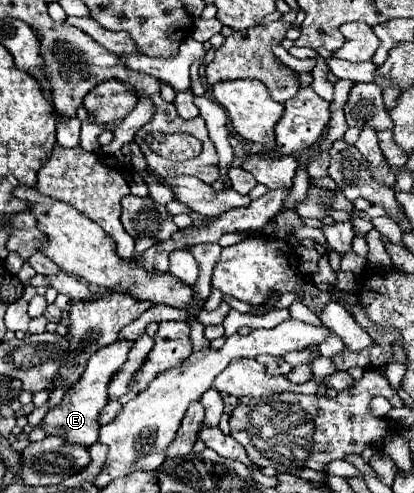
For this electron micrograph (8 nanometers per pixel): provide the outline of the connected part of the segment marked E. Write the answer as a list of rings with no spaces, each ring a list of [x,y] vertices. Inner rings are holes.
[[[117,340],[117,342],[113,342],[113,346],[103,346],[101,350],[97,350],[97,354],[93,354],[93,358],[89,360],[81,380],[71,390],[65,392],[63,402],[59,406],[51,408],[45,414],[45,418],[41,422],[41,428],[45,430],[47,436],[61,436],[65,442],[79,444],[79,446],[85,446],[85,448],[89,448],[97,442],[97,430],[99,430],[97,414],[109,402],[109,398],[107,398],[109,378],[123,366],[131,344],[133,344],[131,340]]]

